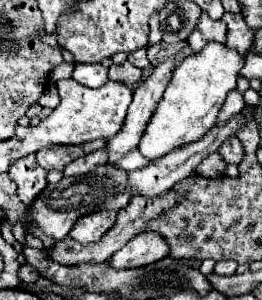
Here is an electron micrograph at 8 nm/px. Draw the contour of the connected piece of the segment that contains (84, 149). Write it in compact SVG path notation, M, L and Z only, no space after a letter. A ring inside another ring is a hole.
M106 138L102 140L94 140L94 142L86 142L82 146L50 146L50 148L42 148L40 152L36 152L36 160L40 166L44 166L46 170L64 170L66 164L70 164L72 160L86 156L94 150L100 150L106 146Z

